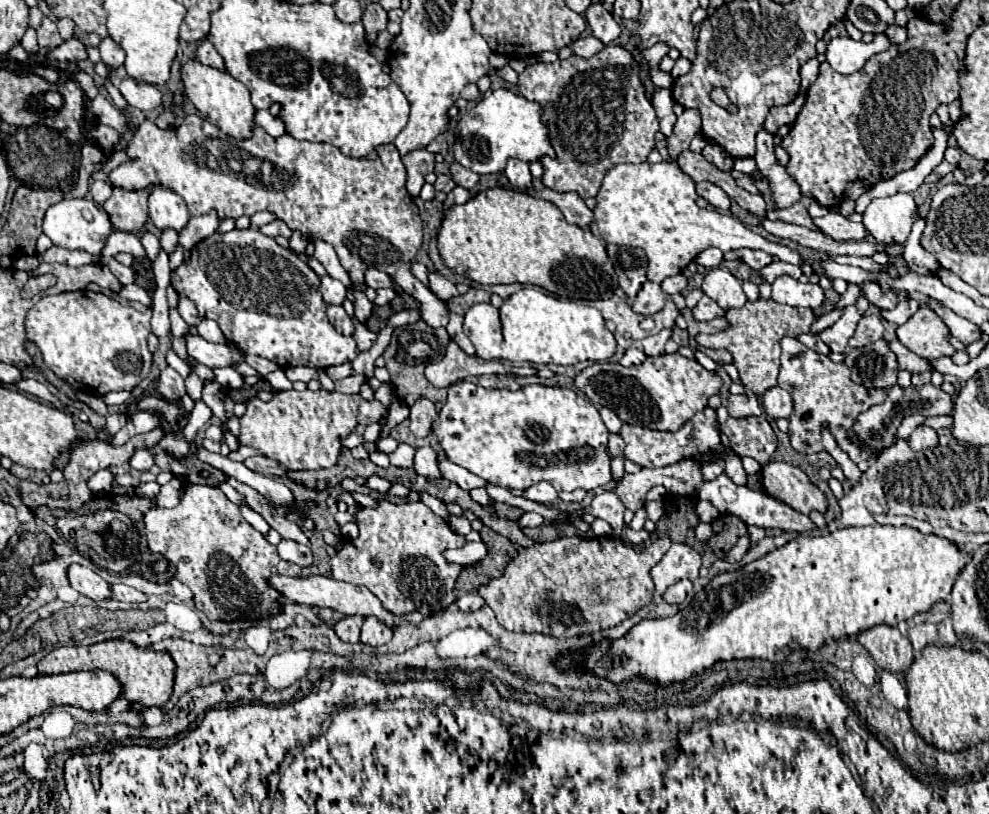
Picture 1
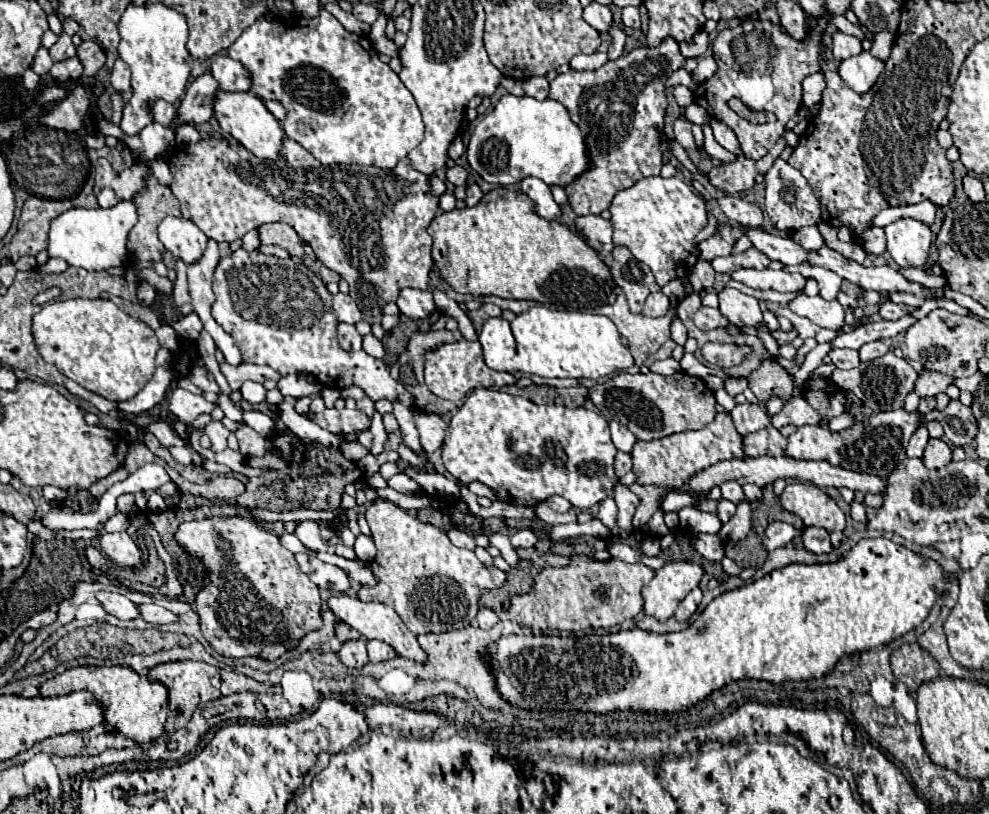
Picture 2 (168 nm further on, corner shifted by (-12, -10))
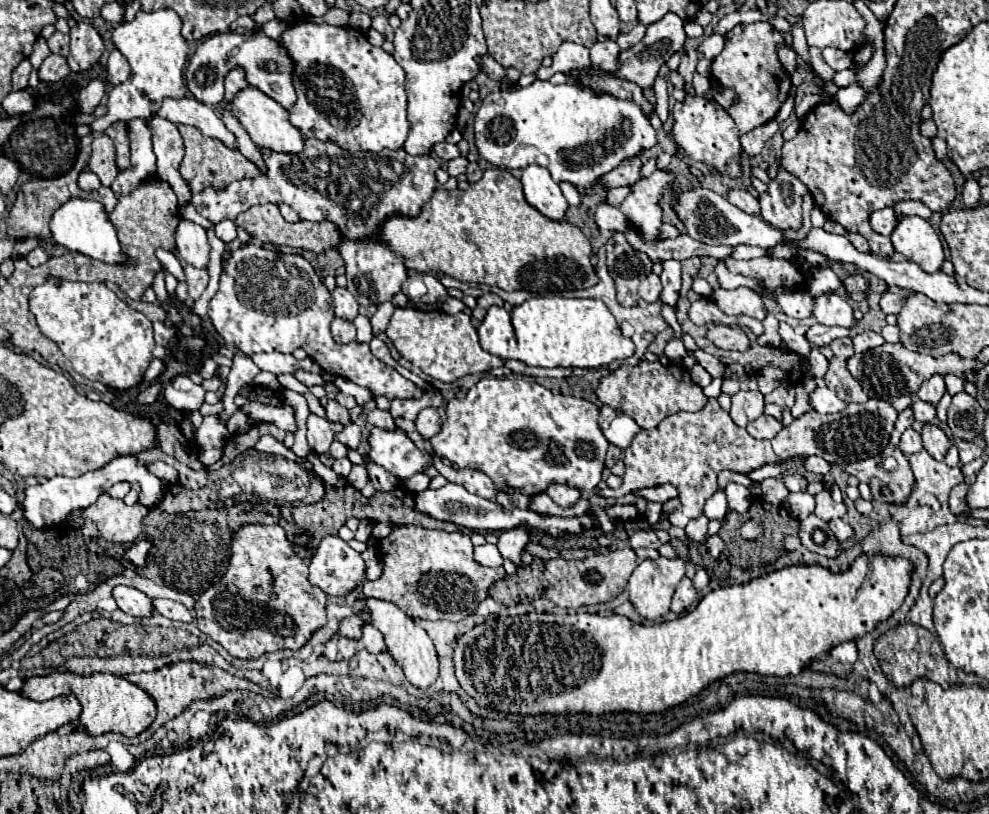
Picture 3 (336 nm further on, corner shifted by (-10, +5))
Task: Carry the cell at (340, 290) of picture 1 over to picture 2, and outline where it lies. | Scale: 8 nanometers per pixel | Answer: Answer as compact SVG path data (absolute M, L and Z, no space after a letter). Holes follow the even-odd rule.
M337 292L333 296L333 310L339 318L339 322L347 322L347 324L357 324L361 320L361 312L355 304L355 300L349 294Z

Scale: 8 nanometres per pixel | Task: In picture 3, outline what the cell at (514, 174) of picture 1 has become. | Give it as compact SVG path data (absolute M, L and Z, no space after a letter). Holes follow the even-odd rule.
M529 165L521 175L525 201L535 207L539 213L553 221L563 221L567 211L567 201L559 189L559 185L551 179L547 169L539 165Z

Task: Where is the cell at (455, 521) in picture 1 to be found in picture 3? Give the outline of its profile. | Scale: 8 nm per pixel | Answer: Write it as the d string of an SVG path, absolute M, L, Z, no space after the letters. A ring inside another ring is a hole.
M491 543L481 545L481 547L475 547L473 557L483 567L501 567L503 565L503 557L501 557L497 545L491 545Z

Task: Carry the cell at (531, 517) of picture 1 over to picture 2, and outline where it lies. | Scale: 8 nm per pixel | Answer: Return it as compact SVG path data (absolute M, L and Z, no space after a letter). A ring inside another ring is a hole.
M521 528L511 536L511 544L515 550L517 548L531 548L535 542L537 542L537 536L531 528Z

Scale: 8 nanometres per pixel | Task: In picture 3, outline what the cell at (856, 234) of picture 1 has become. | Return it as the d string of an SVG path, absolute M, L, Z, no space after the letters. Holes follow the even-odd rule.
M891 207L871 213L871 227L881 235L891 235L897 223L899 223L899 215Z

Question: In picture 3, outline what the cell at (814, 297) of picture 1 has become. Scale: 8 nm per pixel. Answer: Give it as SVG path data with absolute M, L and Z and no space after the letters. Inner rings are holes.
M835 293L817 297L813 315L815 315L817 323L821 323L821 325L839 325L839 327L847 327L847 329L853 329L857 325L857 319L851 311L849 301Z

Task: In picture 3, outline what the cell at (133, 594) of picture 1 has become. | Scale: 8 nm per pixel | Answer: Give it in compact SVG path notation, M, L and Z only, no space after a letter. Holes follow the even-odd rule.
M155 599L153 601L153 607L157 613L173 619L173 621L181 621L181 623L191 623L193 621L193 615L191 611L187 611L181 603L177 601L169 601L169 599Z

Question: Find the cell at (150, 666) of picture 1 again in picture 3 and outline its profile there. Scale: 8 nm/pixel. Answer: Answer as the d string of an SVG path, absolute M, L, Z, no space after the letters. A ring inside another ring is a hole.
M51 673L45 677L31 677L23 681L19 693L27 699L51 699L73 693L81 703L79 723L91 735L121 733L125 737L137 737L155 719L155 701L145 691L125 681L123 677L115 677L107 673L95 673L89 677L81 677L77 673Z

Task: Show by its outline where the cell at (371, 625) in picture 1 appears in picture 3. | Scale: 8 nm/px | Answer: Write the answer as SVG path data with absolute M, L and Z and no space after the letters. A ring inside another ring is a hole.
M363 625L363 637L361 637L361 641L363 641L363 645L365 645L365 649L369 653L381 653L381 651L385 651L383 635L373 625Z

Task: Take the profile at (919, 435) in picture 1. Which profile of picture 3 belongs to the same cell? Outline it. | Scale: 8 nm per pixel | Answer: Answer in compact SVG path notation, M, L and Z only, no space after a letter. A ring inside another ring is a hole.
M925 423L921 429L921 437L923 437L923 447L929 455L933 455L937 461L943 461L947 449L951 447L951 439L945 435L945 431L937 425Z

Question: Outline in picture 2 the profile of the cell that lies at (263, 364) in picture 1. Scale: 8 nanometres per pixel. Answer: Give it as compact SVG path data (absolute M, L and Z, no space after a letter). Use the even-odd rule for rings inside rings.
M287 374L283 376L279 382L277 382L277 388L281 390L283 396L295 396L295 398L301 398L301 396L313 396L313 394L319 394L321 392L321 386L319 384L313 384L309 382L307 378L301 378L297 374Z

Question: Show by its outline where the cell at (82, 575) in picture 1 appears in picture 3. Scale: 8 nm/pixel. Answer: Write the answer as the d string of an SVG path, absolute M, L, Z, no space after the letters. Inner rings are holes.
M119 585L113 591L113 599L117 601L119 609L125 611L127 615L133 615L133 617L151 617L153 615L153 601L139 589Z

